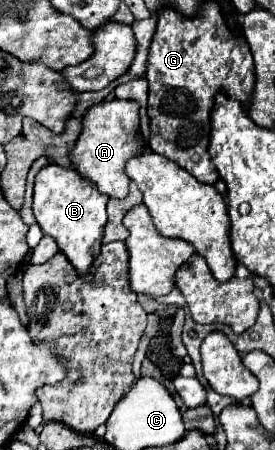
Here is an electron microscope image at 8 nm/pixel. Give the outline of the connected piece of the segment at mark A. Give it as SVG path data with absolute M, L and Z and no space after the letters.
M104 100L96 106L92 106L86 116L84 116L84 128L82 134L72 150L72 166L88 180L92 180L98 190L110 198L126 198L128 196L128 184L130 178L126 176L126 162L130 158L136 158L138 154L142 154L146 150L144 142L138 142L138 134L140 134L140 104L132 102L132 100Z

